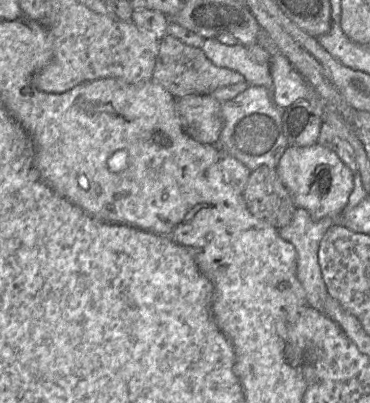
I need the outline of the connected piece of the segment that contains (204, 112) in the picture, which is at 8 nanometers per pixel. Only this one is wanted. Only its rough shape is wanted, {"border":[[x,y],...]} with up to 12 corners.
{"border":[[211,95],[177,98],[190,137],[217,145],[224,124]]}

